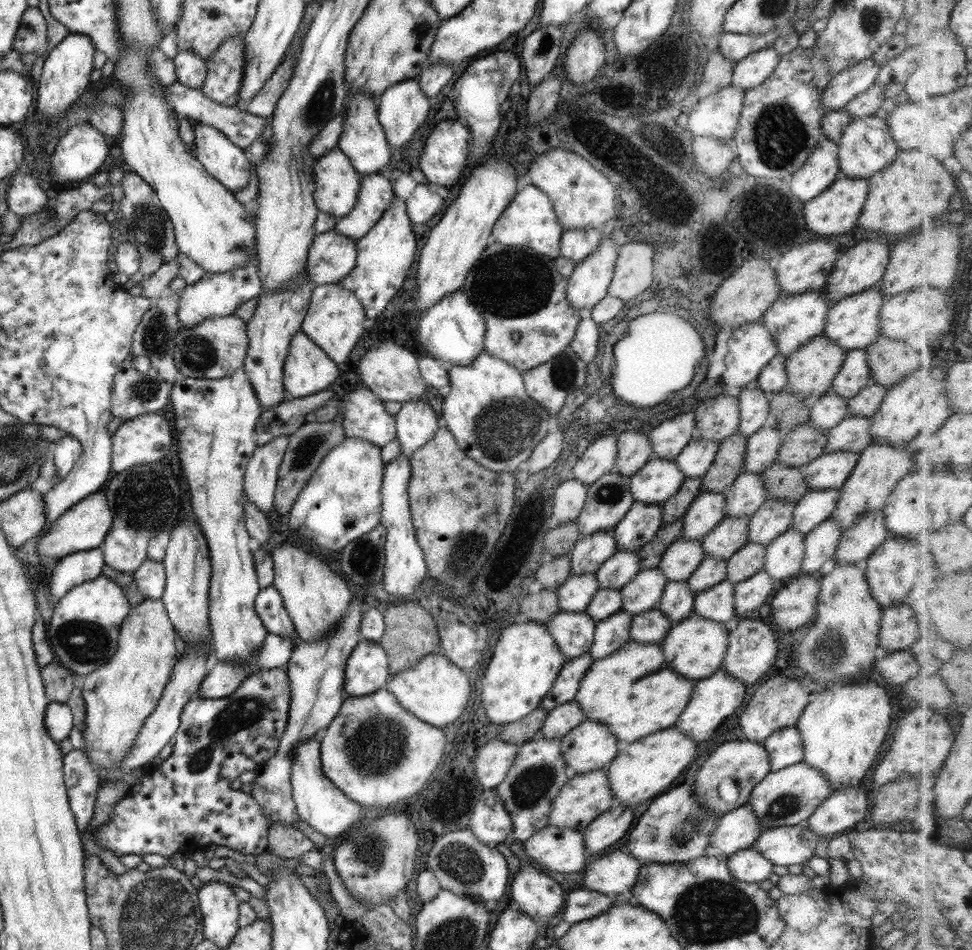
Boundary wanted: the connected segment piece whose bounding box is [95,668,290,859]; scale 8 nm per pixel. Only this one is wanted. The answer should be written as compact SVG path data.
M273 668L271 670L257 671L253 674L249 674L247 678L243 679L243 682L234 690L234 692L223 698L219 699L203 699L198 696L187 701L187 704L183 705L181 715L179 715L179 724L176 728L173 738L175 743L172 746L169 756L162 760L162 763L157 765L157 768L143 776L139 783L133 784L126 791L126 794L121 798L120 801L113 806L113 811L109 814L109 819L103 825L96 827L97 841L102 849L109 850L115 856L125 856L125 854L137 854L137 856L143 856L145 854L159 854L169 858L174 852L180 852L187 856L190 856L193 852L201 851L209 844L216 844L217 846L227 846L231 850L237 850L241 854L261 854L266 852L266 846L268 844L267 835L267 819L263 817L261 813L261 807L255 803L255 801L240 790L231 789L230 784L232 780L235 780L245 770L258 771L261 766L267 762L267 759L271 758L279 746L279 738L283 734L285 724L287 724L287 712L289 708L290 700L290 688L288 682L288 676L284 668Z

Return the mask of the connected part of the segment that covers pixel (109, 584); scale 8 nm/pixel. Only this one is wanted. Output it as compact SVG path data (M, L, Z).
M106 576L75 585L57 601L49 618L46 639L52 653L74 675L87 675L104 666L116 651L121 622L130 608L121 587Z

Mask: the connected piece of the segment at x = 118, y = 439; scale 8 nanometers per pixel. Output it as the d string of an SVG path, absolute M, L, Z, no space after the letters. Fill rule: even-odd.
M151 413L123 421L112 434L110 461L112 474L124 472L127 468L141 464L160 462L169 453L171 442L173 442L172 433L163 415Z

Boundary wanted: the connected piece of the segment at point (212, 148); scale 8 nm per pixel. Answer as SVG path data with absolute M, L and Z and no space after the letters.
M193 124L194 147L191 152L219 184L231 193L240 191L249 181L249 160L239 147L217 129L201 124Z

